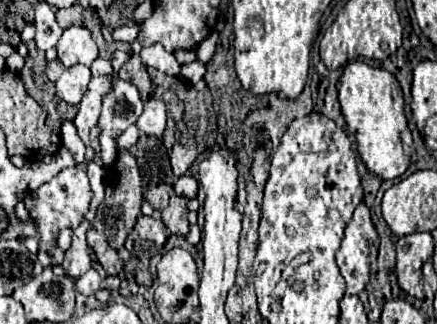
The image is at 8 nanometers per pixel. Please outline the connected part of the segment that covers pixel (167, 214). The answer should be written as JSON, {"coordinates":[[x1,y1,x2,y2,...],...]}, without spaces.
{"coordinates":[[172,195,170,203,166,209,162,209,162,221,168,227,170,233,176,235,186,235,188,233,188,207,186,207,186,199,180,195]]}

